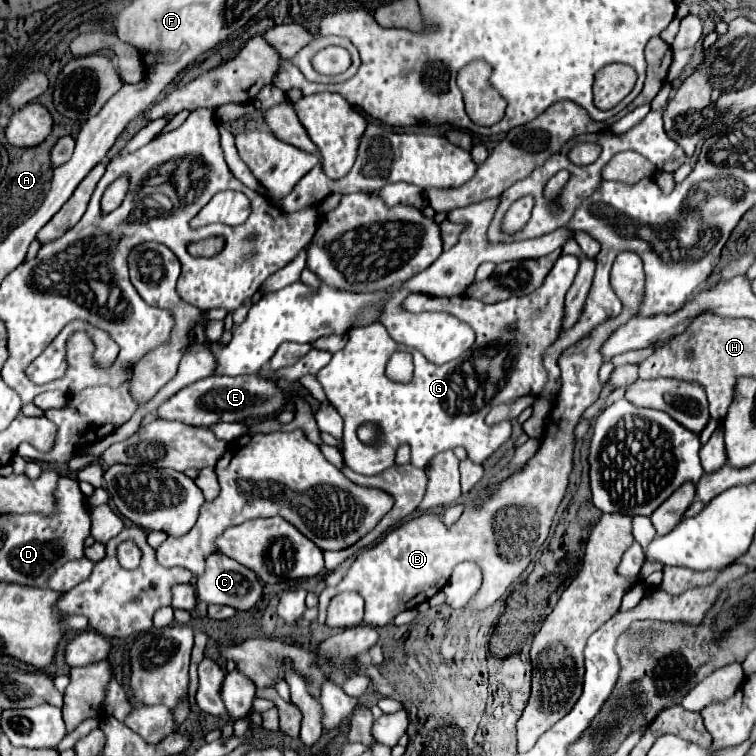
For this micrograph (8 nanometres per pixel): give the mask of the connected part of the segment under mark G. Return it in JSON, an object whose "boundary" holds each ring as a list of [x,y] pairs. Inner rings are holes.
{"boundary":[[[562,255],[552,271],[546,275],[544,283],[526,297],[512,297],[508,301],[500,301],[494,305],[484,305],[482,301],[467,295],[459,295],[450,298],[430,297],[422,293],[410,293],[402,301],[402,309],[410,313],[422,313],[422,311],[446,311],[454,317],[466,321],[476,331],[476,343],[468,353],[462,353],[456,361],[446,363],[442,367],[436,367],[432,363],[426,363],[422,355],[416,349],[408,349],[404,345],[394,343],[388,337],[388,331],[382,323],[372,323],[362,329],[352,329],[348,333],[348,343],[344,349],[332,355],[332,361],[320,369],[316,375],[322,383],[326,397],[336,411],[344,419],[344,459],[356,473],[362,475],[378,475],[380,471],[394,465],[396,449],[406,443],[412,451],[412,463],[416,467],[426,467],[430,457],[434,457],[438,451],[454,449],[454,415],[474,415],[474,411],[490,411],[492,399],[494,405],[510,403],[516,397],[522,395],[538,395],[546,383],[546,369],[542,367],[542,351],[558,337],[562,315],[564,315],[564,295],[570,289],[570,283],[574,281],[574,275],[578,271],[580,259],[574,255]],[[406,351],[414,357],[414,377],[410,383],[394,383],[384,375],[384,367],[392,353]],[[360,423],[376,423],[382,431],[382,443],[378,449],[370,449],[356,437],[356,429]]]}

